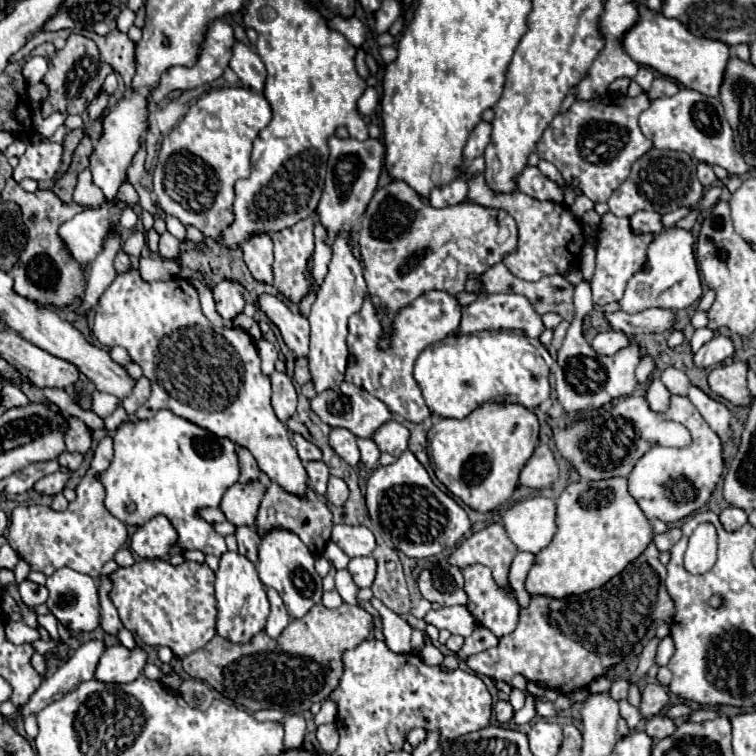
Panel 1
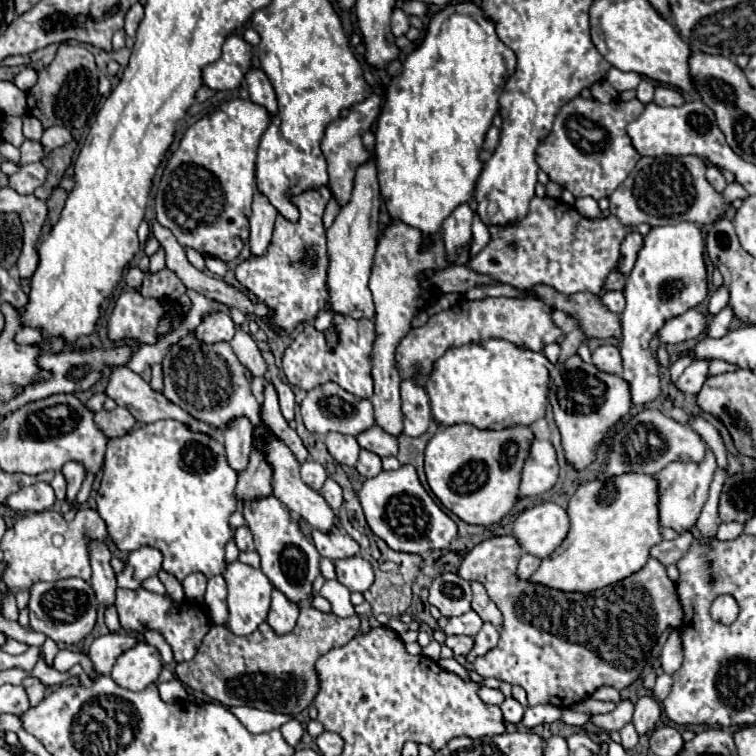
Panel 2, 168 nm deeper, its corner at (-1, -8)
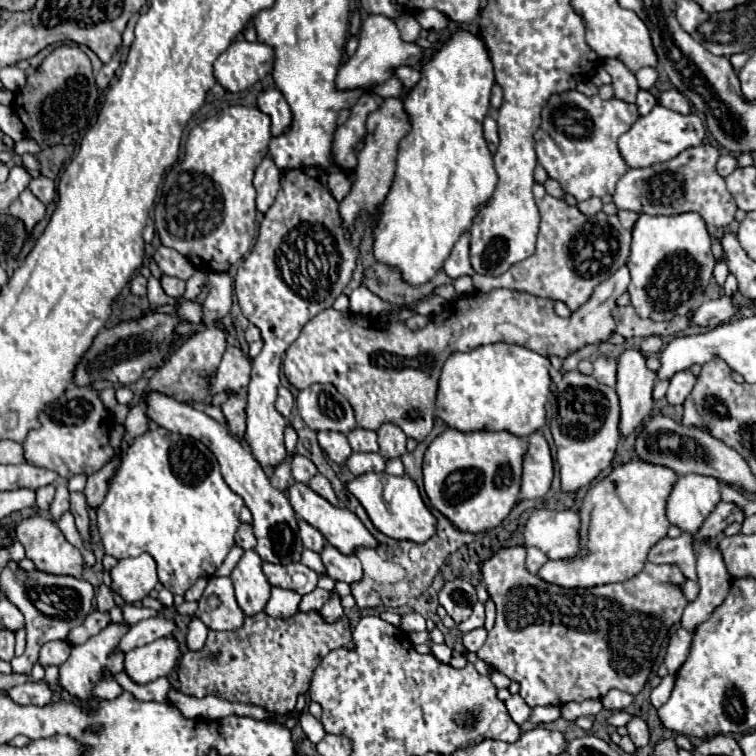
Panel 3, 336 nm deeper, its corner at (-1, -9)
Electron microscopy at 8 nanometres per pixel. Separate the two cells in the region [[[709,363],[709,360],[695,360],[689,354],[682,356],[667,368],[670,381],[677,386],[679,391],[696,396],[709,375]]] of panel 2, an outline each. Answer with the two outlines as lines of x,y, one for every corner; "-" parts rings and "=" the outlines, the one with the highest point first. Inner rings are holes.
687,354
687,356
682,356
673,362
673,364
670,364
670,367
667,368
668,372
670,373
670,381
672,381
673,384
677,382
679,376
683,374
684,369
686,369
690,363
693,363
693,361
695,361
693,356
=
696,359
684,369
674,385
687,395
697,395
709,375
709,360

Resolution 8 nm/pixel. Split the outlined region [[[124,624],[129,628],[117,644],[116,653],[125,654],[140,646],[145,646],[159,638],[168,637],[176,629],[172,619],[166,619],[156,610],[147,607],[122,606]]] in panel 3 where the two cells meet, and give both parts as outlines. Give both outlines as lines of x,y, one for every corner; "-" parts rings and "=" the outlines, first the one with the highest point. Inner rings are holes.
128,605
122,606
121,611
123,613
124,624
128,624
129,627
141,622
141,620
148,620
158,616
156,610
152,610
147,607
137,607
=
161,614
148,620
141,622
128,628
120,642
117,644
116,653
125,654
129,650
134,650
140,646
145,646
159,638
168,637
176,629
172,619
166,619

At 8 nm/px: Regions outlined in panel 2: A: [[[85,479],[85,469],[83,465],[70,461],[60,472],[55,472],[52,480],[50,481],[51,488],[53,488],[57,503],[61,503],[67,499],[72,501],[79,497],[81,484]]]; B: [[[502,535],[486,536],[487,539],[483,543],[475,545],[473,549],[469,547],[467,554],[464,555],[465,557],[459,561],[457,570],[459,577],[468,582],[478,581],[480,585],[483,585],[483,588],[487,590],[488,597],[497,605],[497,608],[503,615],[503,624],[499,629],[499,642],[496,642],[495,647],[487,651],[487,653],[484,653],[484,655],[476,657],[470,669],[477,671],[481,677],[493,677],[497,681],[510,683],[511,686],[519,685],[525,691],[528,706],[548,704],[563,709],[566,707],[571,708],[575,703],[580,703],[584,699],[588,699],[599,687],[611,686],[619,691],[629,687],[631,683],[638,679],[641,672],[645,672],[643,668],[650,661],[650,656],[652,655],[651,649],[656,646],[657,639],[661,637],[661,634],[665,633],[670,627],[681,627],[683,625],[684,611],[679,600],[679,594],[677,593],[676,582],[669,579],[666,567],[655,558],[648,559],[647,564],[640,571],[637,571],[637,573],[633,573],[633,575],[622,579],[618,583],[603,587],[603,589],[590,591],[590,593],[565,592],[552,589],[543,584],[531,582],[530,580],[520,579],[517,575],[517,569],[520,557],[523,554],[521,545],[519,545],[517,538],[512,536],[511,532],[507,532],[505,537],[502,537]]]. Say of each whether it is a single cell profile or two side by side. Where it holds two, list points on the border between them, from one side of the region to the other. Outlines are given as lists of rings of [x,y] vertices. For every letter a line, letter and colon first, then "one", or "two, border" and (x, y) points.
A: two, border (60, 471), (65, 482), (66, 498)
B: one

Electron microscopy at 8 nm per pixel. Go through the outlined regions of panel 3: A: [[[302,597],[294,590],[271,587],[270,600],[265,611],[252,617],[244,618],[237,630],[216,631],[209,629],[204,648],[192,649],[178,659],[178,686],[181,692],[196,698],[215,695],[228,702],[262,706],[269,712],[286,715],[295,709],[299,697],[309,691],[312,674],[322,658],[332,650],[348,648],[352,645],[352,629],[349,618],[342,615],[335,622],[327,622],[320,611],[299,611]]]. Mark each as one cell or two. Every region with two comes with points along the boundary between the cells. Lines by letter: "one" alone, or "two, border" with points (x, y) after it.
A: two, border (298, 611), (286, 618), (272, 617), (264, 613)

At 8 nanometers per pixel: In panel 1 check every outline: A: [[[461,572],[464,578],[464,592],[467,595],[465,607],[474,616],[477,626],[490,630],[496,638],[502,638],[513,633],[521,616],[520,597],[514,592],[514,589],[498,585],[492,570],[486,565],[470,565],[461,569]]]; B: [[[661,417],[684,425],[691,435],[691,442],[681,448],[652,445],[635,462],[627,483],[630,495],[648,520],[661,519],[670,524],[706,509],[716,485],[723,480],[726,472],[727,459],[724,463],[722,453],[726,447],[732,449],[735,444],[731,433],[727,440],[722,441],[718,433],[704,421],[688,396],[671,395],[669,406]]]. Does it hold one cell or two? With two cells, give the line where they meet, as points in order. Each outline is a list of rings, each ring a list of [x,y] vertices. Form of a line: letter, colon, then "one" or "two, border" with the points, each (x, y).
A: one
B: one

